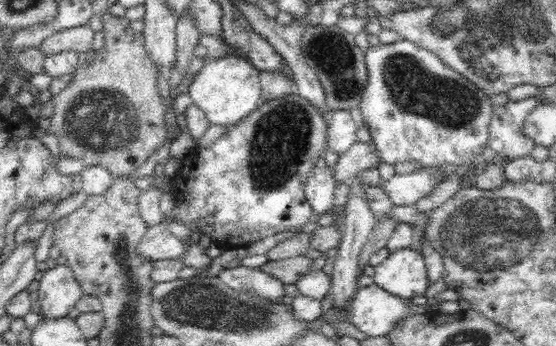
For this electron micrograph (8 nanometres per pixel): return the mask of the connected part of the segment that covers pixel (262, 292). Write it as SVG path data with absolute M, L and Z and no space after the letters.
M238 265L223 269L217 275L224 284L235 291L251 291L270 301L282 301L284 282L262 272L258 268Z

